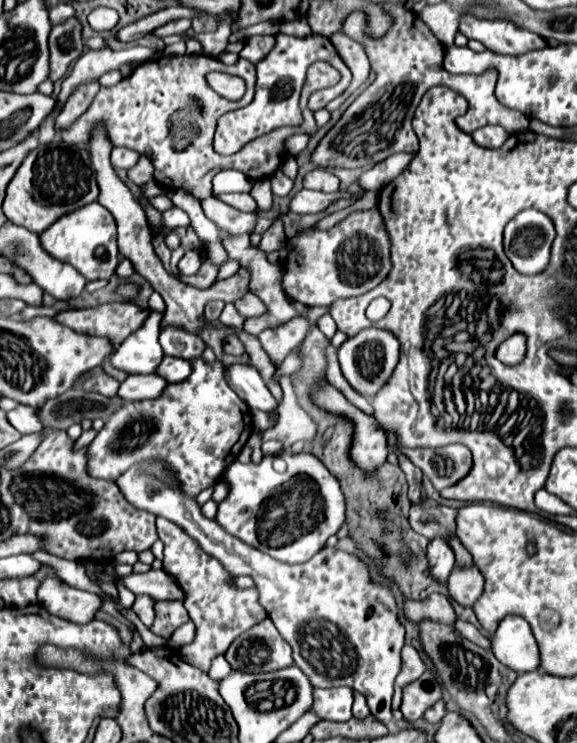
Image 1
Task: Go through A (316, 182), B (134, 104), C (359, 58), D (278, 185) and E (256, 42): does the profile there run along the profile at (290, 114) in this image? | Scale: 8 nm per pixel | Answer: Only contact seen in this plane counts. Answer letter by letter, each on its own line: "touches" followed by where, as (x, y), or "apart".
A: apart
B: touches (276, 128)
C: touches (338, 54)
D: apart
E: touches (268, 52)

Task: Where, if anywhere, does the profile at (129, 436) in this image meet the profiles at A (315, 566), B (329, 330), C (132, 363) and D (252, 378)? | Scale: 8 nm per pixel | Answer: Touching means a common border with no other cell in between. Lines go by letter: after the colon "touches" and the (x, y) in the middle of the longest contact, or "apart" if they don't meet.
A: touches (168, 465)
B: apart
C: apart
D: touches (234, 390)

